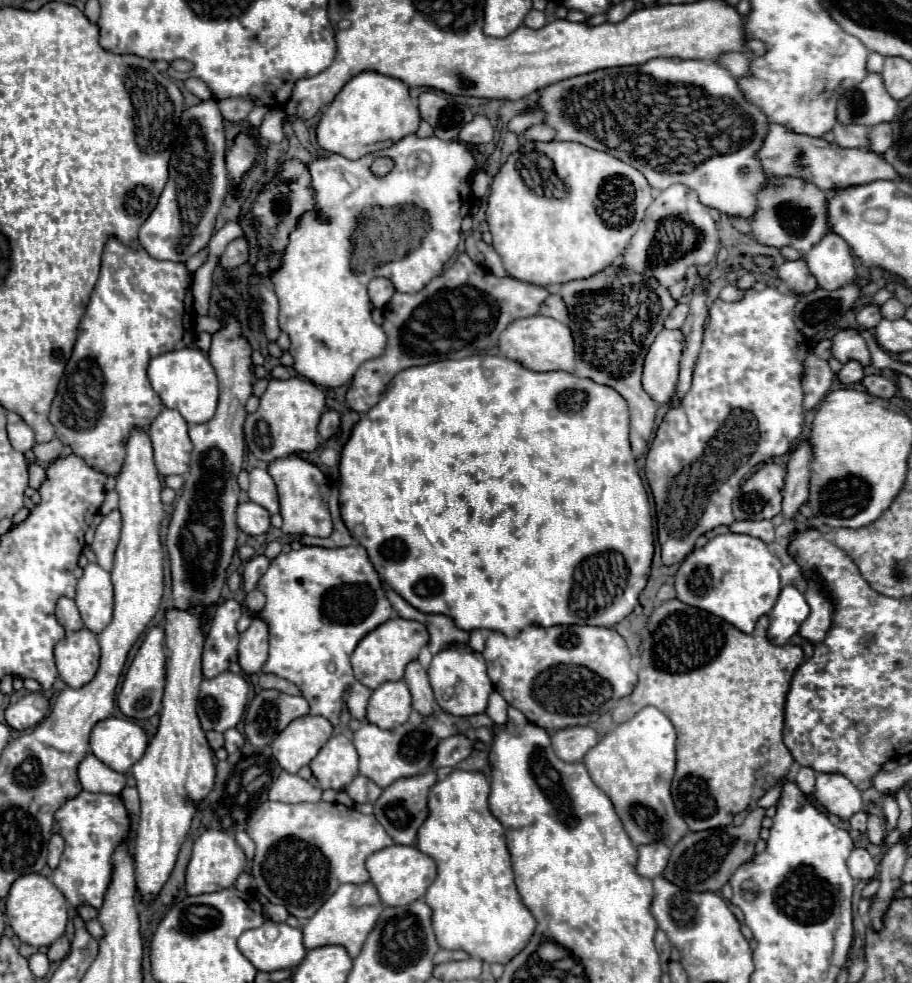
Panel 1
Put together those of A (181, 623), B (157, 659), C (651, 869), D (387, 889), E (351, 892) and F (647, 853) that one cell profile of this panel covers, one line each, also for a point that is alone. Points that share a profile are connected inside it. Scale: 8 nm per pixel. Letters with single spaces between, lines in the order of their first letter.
A
B
C F
D
E

